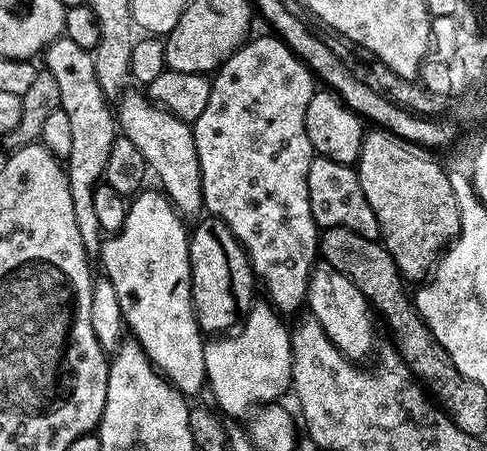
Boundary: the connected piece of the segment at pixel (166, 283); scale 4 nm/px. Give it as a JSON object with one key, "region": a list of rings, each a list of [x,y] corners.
{"region":[[[160,189],[144,191],[146,202],[132,203],[129,215],[125,217],[123,228],[116,234],[106,237],[101,246],[101,266],[105,269],[104,277],[114,286],[122,308],[122,320],[138,345],[145,350],[160,373],[169,379],[169,383],[181,394],[192,396],[206,385],[205,365],[203,364],[203,331],[197,325],[193,314],[191,296],[191,264],[189,263],[189,234],[173,203],[162,200]]]}

